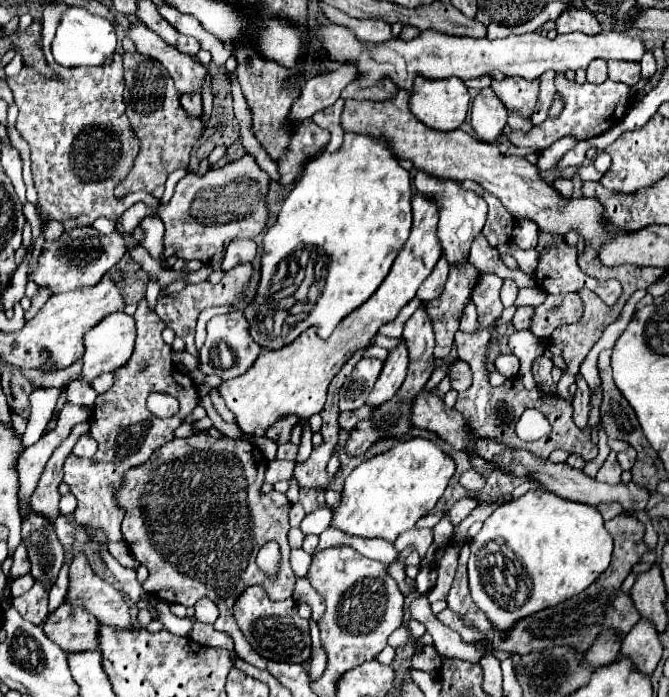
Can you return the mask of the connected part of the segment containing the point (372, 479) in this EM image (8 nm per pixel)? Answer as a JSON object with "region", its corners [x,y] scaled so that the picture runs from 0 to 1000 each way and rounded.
{"region":[[[632,627],[596,633],[587,644],[567,650],[528,673],[516,687],[513,716],[495,753],[540,770],[590,776],[596,765],[617,759],[620,750],[653,725],[677,679],[680,661],[653,636]]]}

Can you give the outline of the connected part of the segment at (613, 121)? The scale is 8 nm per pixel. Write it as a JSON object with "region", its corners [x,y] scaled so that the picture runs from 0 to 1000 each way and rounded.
{"region":[[[833,105],[830,109],[830,123],[833,133],[845,142],[845,156],[836,168],[830,171],[815,171],[809,179],[797,182],[788,194],[782,194],[779,188],[767,188],[761,182],[755,182],[755,194],[761,197],[764,205],[770,205],[773,211],[797,211],[797,214],[818,214],[824,205],[830,205],[833,199],[839,199],[842,194],[857,194],[862,199],[883,199],[892,197],[898,191],[904,191],[907,185],[913,185],[913,179],[922,179],[922,174],[928,174],[928,168],[934,168],[940,151],[949,142],[949,128],[943,122],[928,122],[922,116],[904,116],[898,122],[886,122],[886,119],[862,119],[848,113],[842,105]]]}

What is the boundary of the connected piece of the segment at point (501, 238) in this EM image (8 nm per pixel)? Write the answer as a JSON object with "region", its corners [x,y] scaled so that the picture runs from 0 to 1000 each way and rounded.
{"region":[[[692,260],[689,263],[689,271],[698,271],[698,274],[707,274],[713,277],[716,283],[722,283],[731,294],[731,308],[728,308],[728,320],[722,326],[722,337],[728,340],[731,352],[734,354],[743,354],[743,352],[752,352],[752,349],[761,349],[764,346],[764,334],[770,329],[770,314],[767,308],[749,294],[749,288],[743,283],[737,283],[734,277],[728,277],[719,265],[713,265],[710,260]]]}

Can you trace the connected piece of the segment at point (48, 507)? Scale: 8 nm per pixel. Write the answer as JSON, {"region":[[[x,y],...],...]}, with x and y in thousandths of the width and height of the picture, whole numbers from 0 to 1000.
{"region":[[[118,607],[109,613],[106,624],[79,647],[76,659],[70,661],[70,670],[58,687],[58,696],[46,713],[46,727],[52,736],[61,736],[67,742],[73,742],[73,750],[82,750],[82,745],[88,742],[88,693],[94,690],[94,661],[97,656],[106,650],[109,638],[115,636],[115,630],[133,621],[133,607]]]}

